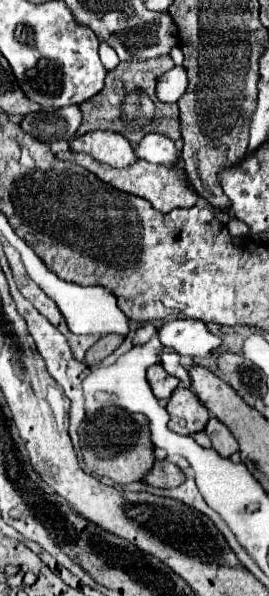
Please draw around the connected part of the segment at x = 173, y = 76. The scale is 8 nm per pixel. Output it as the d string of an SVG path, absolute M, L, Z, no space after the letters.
M175 66L171 71L159 77L157 97L165 103L175 103L183 95L188 86L187 73L183 66Z

